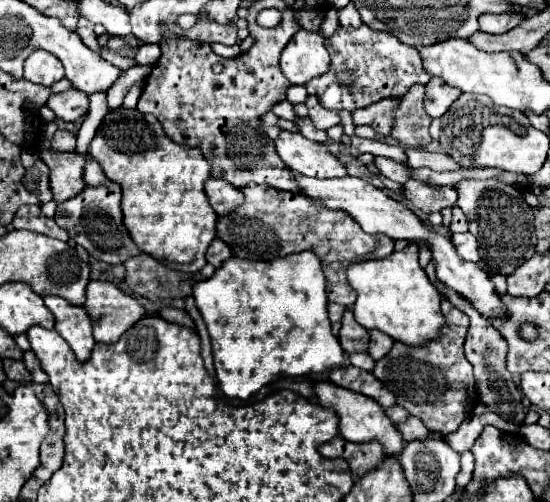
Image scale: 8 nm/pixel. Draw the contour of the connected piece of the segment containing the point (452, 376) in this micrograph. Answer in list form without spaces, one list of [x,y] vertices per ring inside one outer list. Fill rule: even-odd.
[[[442,296],[442,312],[446,322],[434,340],[430,340],[424,346],[406,346],[402,342],[394,342],[392,350],[376,362],[374,366],[376,370],[372,370],[372,374],[388,386],[388,390],[396,396],[396,404],[406,408],[412,416],[420,418],[428,430],[446,436],[456,432],[460,422],[472,414],[472,408],[476,404],[476,388],[474,388],[472,364],[464,356],[464,338],[470,320],[444,296]],[[444,372],[446,372],[446,394],[456,392],[460,400],[460,404],[456,404],[458,410],[452,408],[452,412],[450,414],[446,412],[446,416],[444,416]]]

